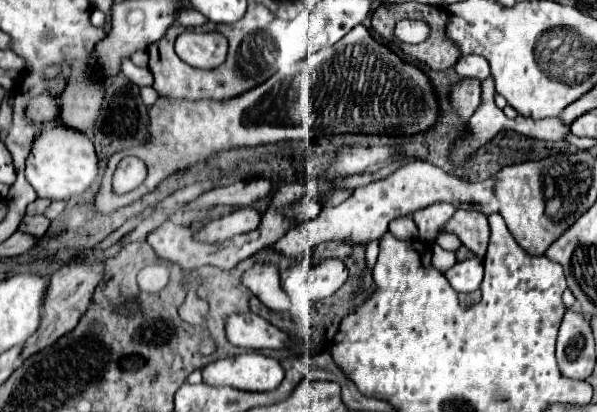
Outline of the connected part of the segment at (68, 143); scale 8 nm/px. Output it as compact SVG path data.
M50 125L50 129L42 129L42 135L34 139L30 157L26 159L26 179L36 189L38 197L70 199L72 195L84 193L96 179L98 173L98 157L94 145L86 133L74 133L74 129L66 129L66 125Z

